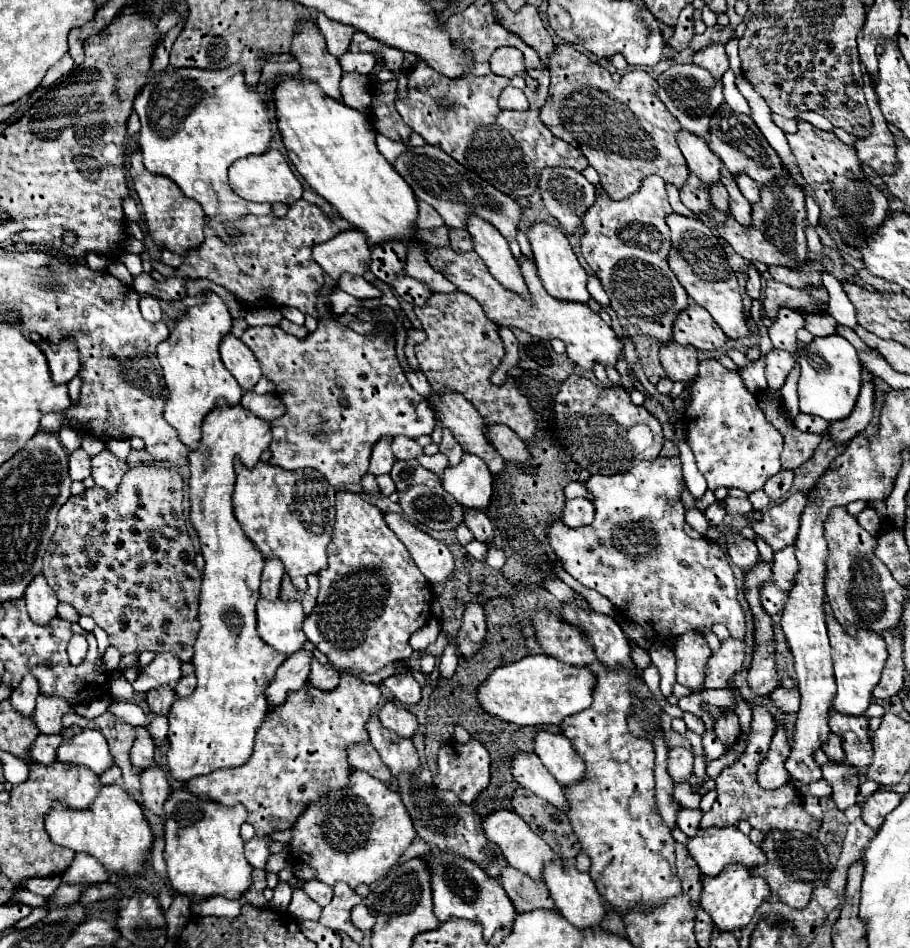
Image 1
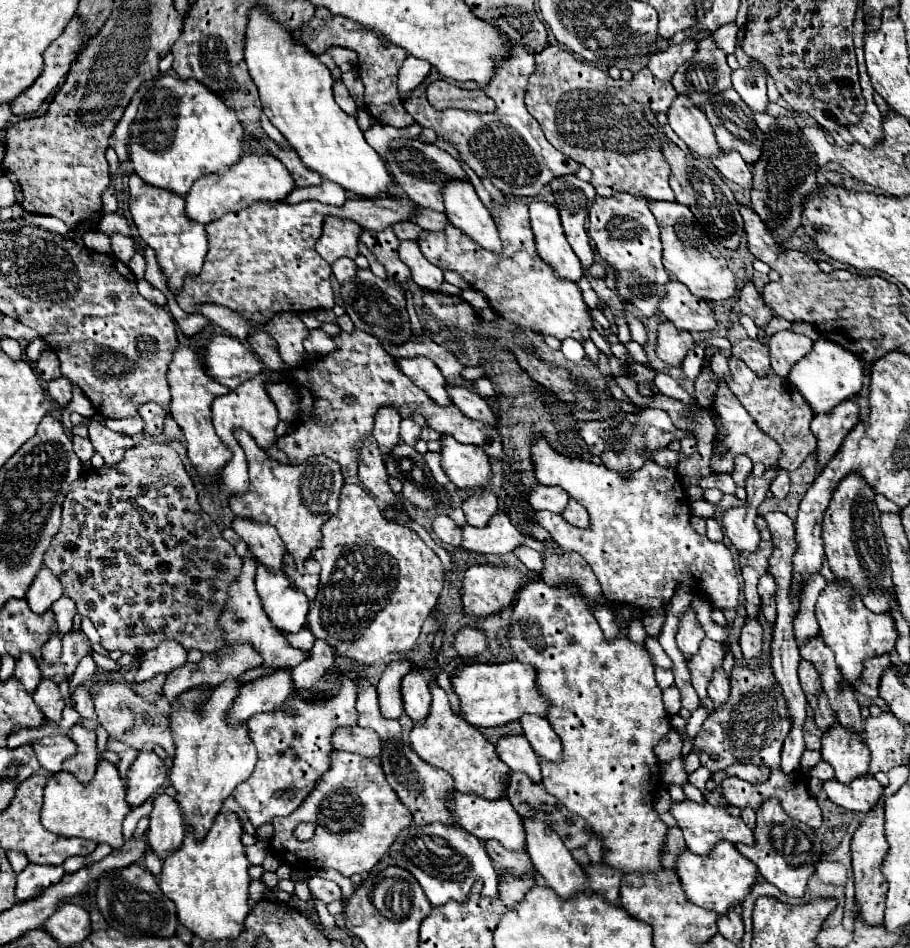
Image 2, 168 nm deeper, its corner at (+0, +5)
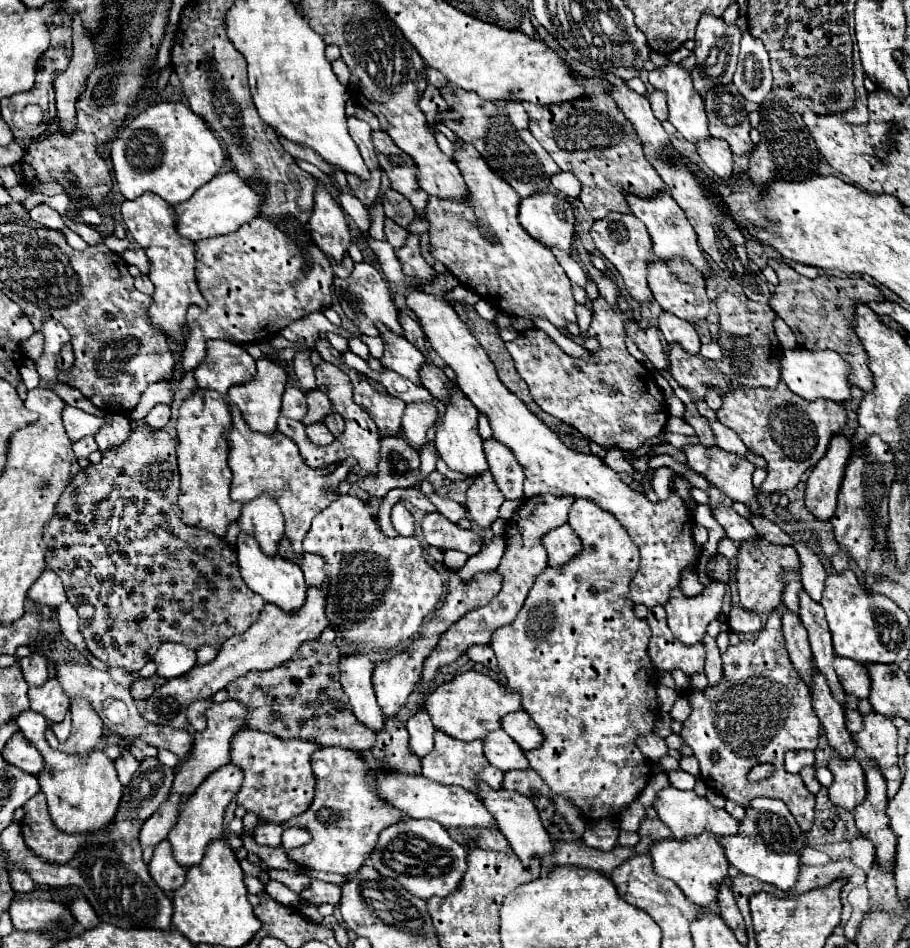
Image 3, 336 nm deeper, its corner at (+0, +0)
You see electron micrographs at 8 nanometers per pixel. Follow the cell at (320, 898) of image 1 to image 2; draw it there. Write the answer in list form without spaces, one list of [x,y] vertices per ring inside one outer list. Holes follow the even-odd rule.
[[[312,876],[308,880],[308,888],[312,892],[314,898],[322,900],[324,904],[328,902],[334,902],[334,900],[342,900],[342,894],[340,894],[340,888],[336,882],[330,882],[326,878],[320,878],[320,876]]]

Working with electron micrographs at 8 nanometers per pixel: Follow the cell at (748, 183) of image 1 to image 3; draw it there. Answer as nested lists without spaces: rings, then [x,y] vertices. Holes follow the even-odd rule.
[[[708,139],[696,143],[696,151],[702,157],[702,161],[710,167],[710,171],[722,179],[730,179],[734,171],[732,151],[724,139]]]

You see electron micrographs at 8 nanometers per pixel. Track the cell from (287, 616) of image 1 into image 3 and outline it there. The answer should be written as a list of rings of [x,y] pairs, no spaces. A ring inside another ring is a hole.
[[[244,531],[238,535],[236,553],[238,553],[238,563],[240,563],[240,575],[254,593],[258,593],[264,601],[276,603],[280,609],[284,609],[288,613],[302,607],[302,603],[306,599],[306,583],[304,583],[304,575],[296,563],[292,563],[280,555],[274,555],[274,557],[264,555],[264,551],[260,551],[260,547],[256,545],[256,539],[252,539],[252,535],[244,535]]]

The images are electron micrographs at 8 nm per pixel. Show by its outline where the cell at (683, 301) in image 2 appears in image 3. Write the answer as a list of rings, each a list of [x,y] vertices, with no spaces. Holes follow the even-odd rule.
[[[654,257],[652,263],[648,263],[648,285],[652,289],[654,299],[660,303],[664,311],[674,313],[690,323],[698,319],[706,319],[710,311],[710,301],[706,295],[704,277],[700,275],[700,271],[692,271],[692,267],[684,263],[684,259],[672,259],[672,263],[660,263],[660,259]]]

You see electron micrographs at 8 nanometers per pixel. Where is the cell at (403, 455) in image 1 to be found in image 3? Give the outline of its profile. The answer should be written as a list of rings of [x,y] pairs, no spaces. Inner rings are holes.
[[[410,403],[406,405],[404,417],[402,417],[402,431],[406,435],[406,441],[420,449],[426,441],[426,431],[436,423],[438,409],[432,403]]]

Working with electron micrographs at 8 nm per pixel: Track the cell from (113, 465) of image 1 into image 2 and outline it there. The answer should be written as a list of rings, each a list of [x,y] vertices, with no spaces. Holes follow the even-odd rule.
[[[92,422],[88,426],[88,430],[90,430],[88,438],[90,438],[94,450],[104,458],[104,468],[116,466],[120,462],[120,458],[124,456],[124,452],[134,446],[132,438],[122,436],[118,432],[112,432],[98,422]]]

